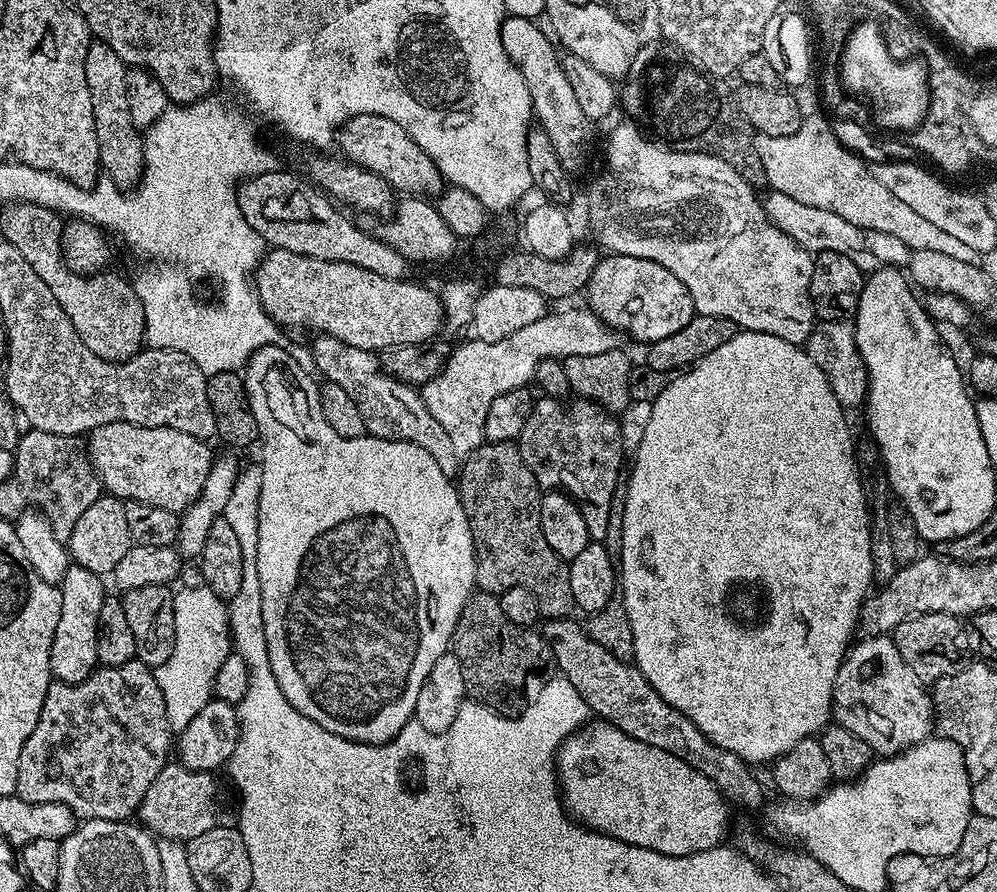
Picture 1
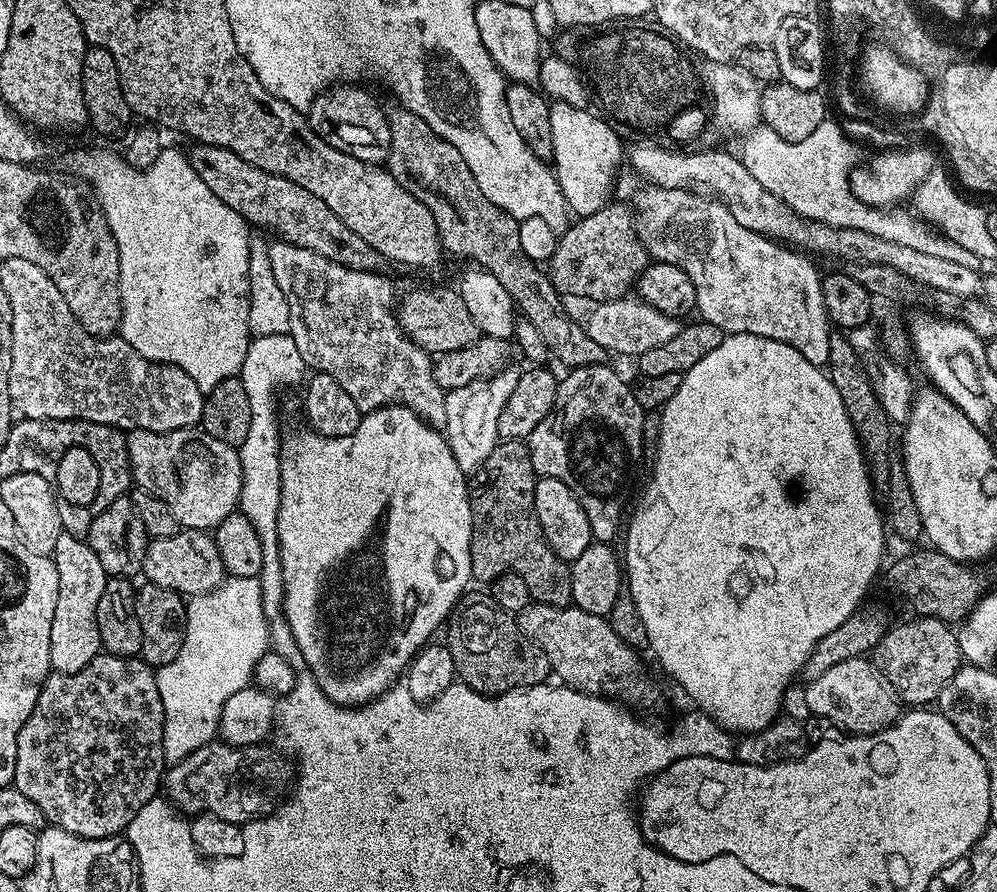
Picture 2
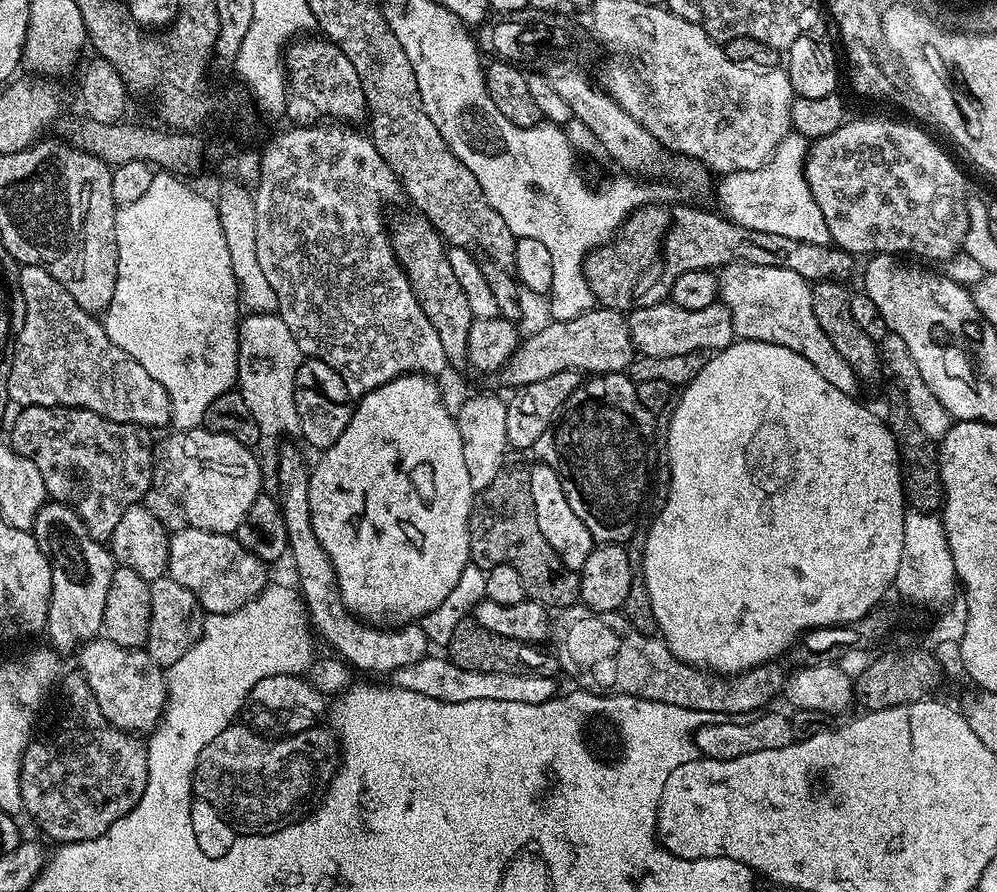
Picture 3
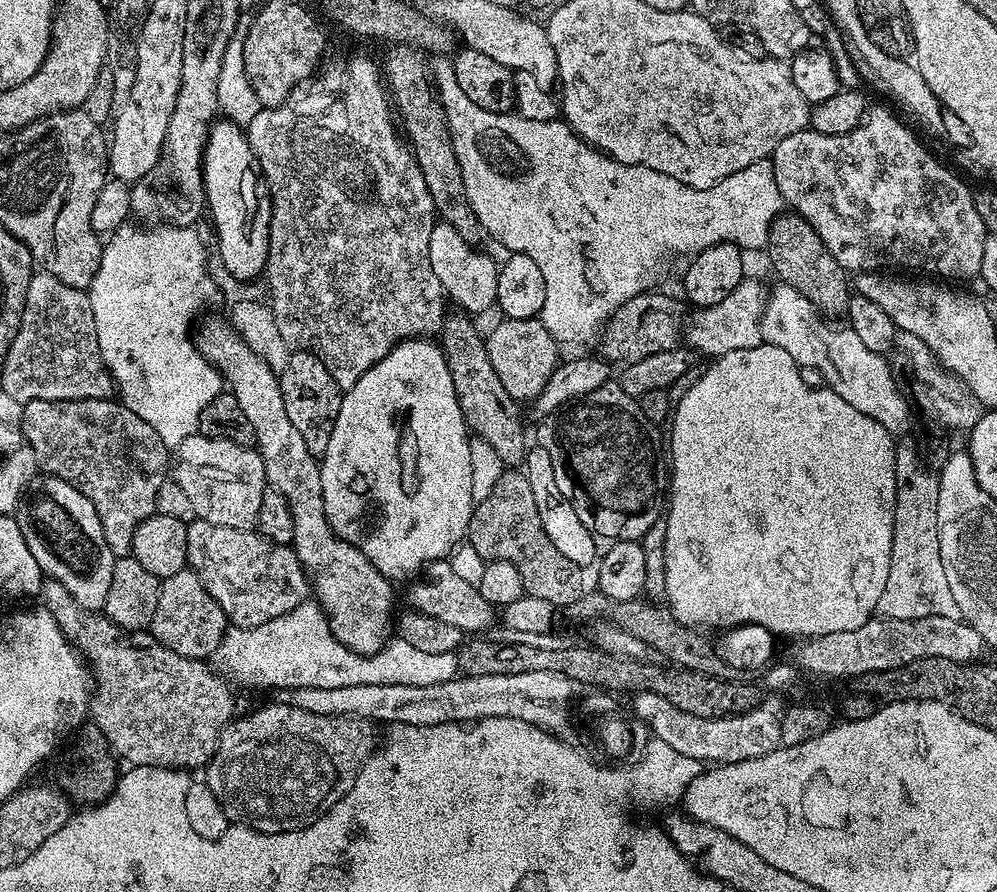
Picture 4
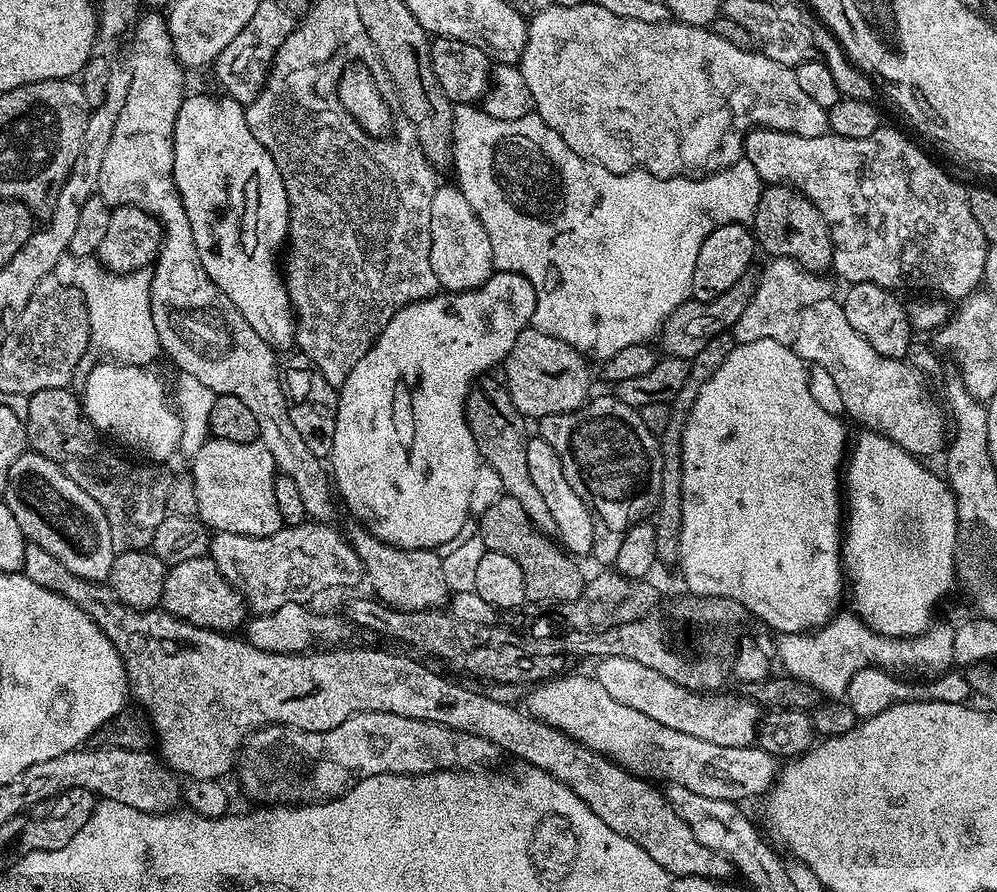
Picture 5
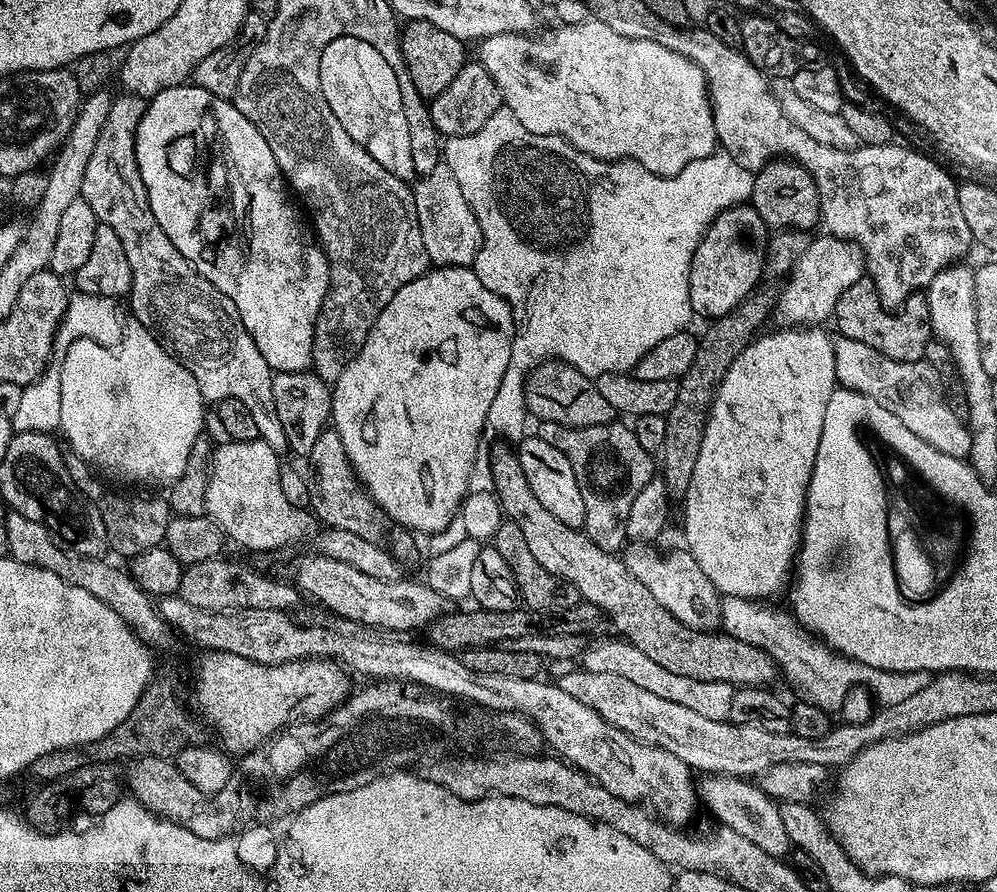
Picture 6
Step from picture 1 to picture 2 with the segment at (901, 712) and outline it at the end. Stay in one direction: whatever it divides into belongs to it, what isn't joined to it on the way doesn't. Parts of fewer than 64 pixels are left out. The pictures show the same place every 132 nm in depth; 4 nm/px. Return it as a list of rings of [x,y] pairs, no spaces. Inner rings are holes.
[[[854,657],[839,662],[838,666],[826,670],[817,681],[809,683],[806,689],[808,693],[804,696],[804,704],[812,711],[809,713],[821,721],[841,724],[848,734],[880,732],[895,724],[902,712],[897,697],[868,658]]]

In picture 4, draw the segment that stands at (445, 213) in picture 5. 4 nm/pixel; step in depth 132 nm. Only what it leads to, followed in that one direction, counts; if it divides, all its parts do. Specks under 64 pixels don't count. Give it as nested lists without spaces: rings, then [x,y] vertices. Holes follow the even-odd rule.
[[[437,222],[430,230],[430,267],[442,282],[445,297],[457,304],[457,309],[468,314],[484,312],[497,303],[498,294],[498,264],[492,261],[481,249],[466,242],[454,226]]]

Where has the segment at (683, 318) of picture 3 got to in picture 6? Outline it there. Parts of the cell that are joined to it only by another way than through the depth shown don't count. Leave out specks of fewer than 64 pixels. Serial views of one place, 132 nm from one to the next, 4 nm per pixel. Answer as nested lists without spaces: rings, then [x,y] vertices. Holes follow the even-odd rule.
[[[823,234],[817,238],[809,239],[806,246],[806,254],[798,258],[798,262],[788,273],[783,281],[784,289],[779,289],[774,305],[774,320],[777,320],[781,329],[798,328],[801,326],[820,326],[824,319],[831,317],[838,306],[838,298],[842,298],[842,293],[848,287],[854,286],[865,275],[864,253],[860,251],[857,244],[850,240],[840,240],[831,234]]]

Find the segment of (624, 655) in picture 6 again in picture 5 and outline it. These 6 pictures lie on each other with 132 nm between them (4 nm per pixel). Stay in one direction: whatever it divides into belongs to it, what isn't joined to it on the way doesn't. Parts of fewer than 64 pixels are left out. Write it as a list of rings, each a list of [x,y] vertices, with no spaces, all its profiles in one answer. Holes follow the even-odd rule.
[[[599,657],[595,661],[594,675],[598,682],[608,693],[610,698],[622,702],[622,706],[634,706],[634,710],[646,714],[646,718],[654,718],[662,726],[670,726],[670,730],[678,730],[682,734],[690,734],[690,738],[706,738],[706,742],[714,742],[718,746],[738,746],[750,748],[757,743],[758,729],[760,727],[761,709],[755,700],[740,696],[726,696],[727,694],[705,694],[692,692],[678,686],[663,674],[658,674],[641,663],[634,662],[629,658]]]

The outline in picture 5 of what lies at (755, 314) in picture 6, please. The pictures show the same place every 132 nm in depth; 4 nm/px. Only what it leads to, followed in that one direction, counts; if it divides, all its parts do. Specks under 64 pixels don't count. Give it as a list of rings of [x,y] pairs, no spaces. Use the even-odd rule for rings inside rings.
[[[725,334],[718,338],[710,338],[699,354],[688,365],[686,383],[682,390],[672,399],[670,405],[670,422],[666,430],[658,437],[660,441],[660,457],[662,458],[662,478],[660,479],[660,493],[656,510],[650,517],[650,523],[654,526],[654,538],[656,539],[656,559],[661,565],[675,565],[680,558],[680,535],[682,534],[682,462],[680,461],[680,443],[684,433],[684,423],[688,412],[694,406],[698,394],[704,383],[711,378],[714,370],[726,362],[734,347],[734,340],[731,335]]]

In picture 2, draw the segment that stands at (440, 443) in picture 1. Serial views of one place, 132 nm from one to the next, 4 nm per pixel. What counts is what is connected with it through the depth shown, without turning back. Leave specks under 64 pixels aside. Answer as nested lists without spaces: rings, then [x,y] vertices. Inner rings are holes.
[[[276,238],[269,243],[269,258],[273,264],[274,279],[278,282],[279,289],[286,296],[290,308],[290,328],[289,336],[292,336],[294,343],[298,346],[298,351],[302,356],[302,362],[305,369],[312,372],[325,372],[334,378],[334,382],[338,382],[338,386],[342,386],[342,390],[346,390],[346,394],[350,394],[350,398],[354,398],[354,402],[360,408],[361,413],[367,414],[376,412],[380,408],[387,408],[390,404],[403,404],[404,407],[410,409],[414,414],[418,414],[432,428],[443,429],[446,426],[446,398],[445,390],[442,386],[438,386],[438,382],[434,382],[434,363],[433,357],[424,348],[419,348],[417,344],[409,338],[406,333],[400,329],[400,321],[398,319],[398,295],[392,289],[390,281],[380,272],[363,272],[362,270],[354,270],[342,266],[338,262],[334,262],[330,258],[322,258],[322,254],[314,254],[314,250],[306,250],[302,246],[294,246],[287,244],[284,240]]]

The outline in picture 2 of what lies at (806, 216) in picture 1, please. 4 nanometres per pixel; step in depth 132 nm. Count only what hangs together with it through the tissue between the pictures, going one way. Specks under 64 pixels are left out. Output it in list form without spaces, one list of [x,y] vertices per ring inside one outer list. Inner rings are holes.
[[[656,142],[643,143],[630,148],[626,160],[627,163],[632,163],[632,168],[638,175],[648,179],[649,185],[658,188],[703,190],[721,200],[730,210],[730,214],[734,214],[734,218],[742,226],[746,226],[746,230],[754,230],[759,236],[766,236],[808,254],[817,252],[820,256],[837,256],[843,262],[890,266],[912,284],[925,284],[932,288],[933,293],[945,292],[962,297],[981,295],[981,273],[970,270],[970,266],[962,266],[958,262],[950,262],[950,258],[938,258],[934,254],[921,254],[918,250],[910,250],[910,246],[886,242],[886,238],[866,234],[864,230],[832,228],[828,224],[802,218],[794,210],[787,208],[774,194],[770,194],[770,190],[766,190],[766,186],[762,186],[762,182],[758,182],[750,174],[750,170],[746,170],[739,155],[731,156],[728,152],[688,152],[692,150],[673,150]]]

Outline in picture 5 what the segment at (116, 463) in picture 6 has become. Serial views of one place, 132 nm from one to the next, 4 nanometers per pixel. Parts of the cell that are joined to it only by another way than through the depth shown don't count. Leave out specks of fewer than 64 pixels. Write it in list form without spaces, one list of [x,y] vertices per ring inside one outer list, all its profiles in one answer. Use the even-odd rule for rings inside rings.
[[[107,362],[92,368],[88,377],[84,380],[84,392],[82,391],[82,403],[84,415],[92,423],[93,428],[105,437],[113,436],[132,448],[141,452],[141,457],[152,462],[164,462],[173,455],[177,455],[180,447],[180,435],[182,426],[180,416],[176,413],[173,401],[170,399],[170,392],[164,389],[164,380],[155,372],[155,367],[142,364],[122,364],[119,362]]]

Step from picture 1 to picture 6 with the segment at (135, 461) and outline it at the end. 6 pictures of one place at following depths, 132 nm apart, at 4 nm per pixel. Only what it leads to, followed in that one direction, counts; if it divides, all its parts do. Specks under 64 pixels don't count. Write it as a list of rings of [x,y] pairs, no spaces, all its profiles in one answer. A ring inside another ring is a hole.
[[[228,440],[213,451],[212,466],[208,474],[206,490],[206,515],[218,524],[229,541],[237,540],[244,548],[252,552],[272,552],[275,548],[284,548],[287,544],[296,544],[304,540],[318,528],[318,521],[308,508],[292,505],[286,494],[282,494],[280,470],[281,457],[265,440]]]

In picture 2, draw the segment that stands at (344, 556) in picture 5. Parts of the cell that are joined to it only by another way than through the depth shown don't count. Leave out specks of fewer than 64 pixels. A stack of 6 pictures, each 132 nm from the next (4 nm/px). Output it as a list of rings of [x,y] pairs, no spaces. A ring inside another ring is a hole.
[[[186,528],[170,538],[152,540],[146,550],[142,576],[149,584],[166,586],[188,598],[212,592],[226,579],[215,539],[198,528]]]

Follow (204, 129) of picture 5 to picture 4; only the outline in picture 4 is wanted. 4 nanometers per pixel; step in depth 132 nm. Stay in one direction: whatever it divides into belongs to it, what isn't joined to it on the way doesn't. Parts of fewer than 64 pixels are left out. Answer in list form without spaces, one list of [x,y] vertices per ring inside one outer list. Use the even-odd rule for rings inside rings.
[[[220,118],[208,129],[208,143],[204,145],[204,199],[207,215],[212,215],[216,227],[216,240],[220,243],[220,260],[224,268],[236,280],[252,280],[263,273],[268,266],[268,239],[270,238],[270,218],[272,199],[260,169],[260,163],[248,141],[245,129],[231,120]]]

